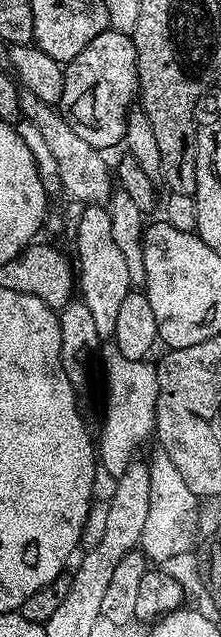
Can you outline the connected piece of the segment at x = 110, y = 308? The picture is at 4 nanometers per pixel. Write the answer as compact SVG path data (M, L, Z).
M86 204L81 207L78 227L74 230L74 246L78 249L76 260L76 286L80 291L80 300L88 304L92 312L96 332L106 340L116 332L116 315L120 313L120 304L124 296L132 289L128 276L128 263L120 253L120 247L112 236L110 211L102 204Z

